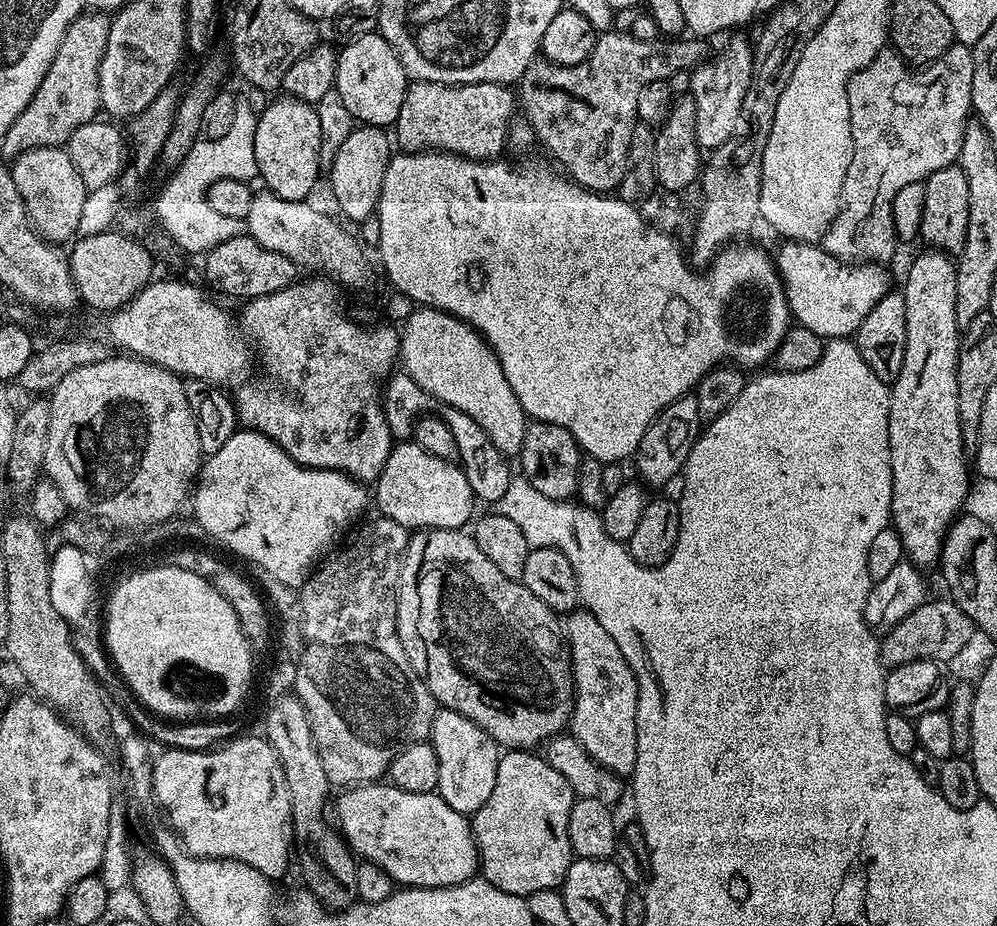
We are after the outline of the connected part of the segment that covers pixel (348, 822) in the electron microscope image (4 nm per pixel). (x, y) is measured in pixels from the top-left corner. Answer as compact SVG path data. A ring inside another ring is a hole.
M373 782L371 784L357 784L343 789L344 792L336 800L336 824L339 835L345 844L352 849L353 853L361 861L376 864L397 885L405 888L449 888L455 884L465 884L467 880L473 879L478 872L478 857L476 854L476 840L472 836L472 825L469 817L464 816L458 810L446 806L446 802L436 792L426 794L414 794L401 788L396 788L391 782Z

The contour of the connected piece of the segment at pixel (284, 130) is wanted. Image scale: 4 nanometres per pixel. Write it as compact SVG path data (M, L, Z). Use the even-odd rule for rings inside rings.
M287 94L272 99L276 98L264 109L261 107L256 118L254 158L258 162L258 176L261 181L264 179L263 187L278 198L307 201L322 175L322 126L318 126L313 105Z

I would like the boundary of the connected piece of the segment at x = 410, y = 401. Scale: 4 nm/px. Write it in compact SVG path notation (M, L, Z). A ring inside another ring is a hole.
M403 370L393 371L388 377L382 389L382 399L386 422L393 441L411 441L412 428L420 417L429 414L437 416L439 420L446 422L446 426L450 426L454 439L458 442L460 455L458 463L466 474L466 482L470 482L473 497L477 501L485 500L488 506L494 506L500 501L502 494L506 494L506 486L510 486L514 475L513 469L508 469L509 457L503 456L498 446L490 442L490 434L486 434L486 430L482 430L482 426L478 426L478 422L474 422L470 414L462 414L462 410L454 410L454 406L443 404L441 400L422 390L422 386L418 386L418 382L414 382L414 378Z

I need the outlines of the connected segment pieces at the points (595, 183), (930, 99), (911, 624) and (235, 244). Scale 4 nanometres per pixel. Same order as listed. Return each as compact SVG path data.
M612 30L607 33L606 39L608 39L608 48L601 47L599 50L593 52L588 59L583 60L581 64L575 64L574 66L552 64L543 58L532 60L530 66L526 66L526 74L522 74L522 78L518 81L518 104L522 110L524 107L525 117L523 116L523 119L526 121L528 127L532 129L533 137L538 141L538 144L540 140L541 146L561 164L559 167L563 169L575 183L579 184L581 188L597 194L608 194L613 190L619 189L620 183L622 182L622 174L626 174L628 155L630 154L630 134L634 134L634 126L638 122L636 111L638 110L638 94L642 94L642 86L646 86L655 80L663 80L666 82L671 76L678 74L678 70L691 72L693 68L697 68L699 64L703 64L710 56L710 51L708 52L709 41L704 38L688 38L692 40L684 40L685 38L640 40L638 37L627 32Z
M954 42L946 54L921 71L924 73L917 80L906 81L904 92L884 92L884 59L883 55L876 56L870 66L853 72L848 83L850 130L856 149L854 158L850 158L850 170L846 170L846 178L842 182L840 209L822 241L824 251L834 259L853 266L888 262L884 260L895 254L898 241L892 217L894 194L898 194L902 186L923 182L930 174L959 161L964 129L972 112L974 58L969 45Z
M929 599L914 614L906 614L902 622L898 622L893 628L887 629L879 637L880 662L885 669L897 668L906 662L915 660L935 660L945 662L952 660L972 640L972 635L977 635L978 629L957 604L951 599L944 600Z
M247 234L214 246L202 261L204 276L210 287L217 288L228 296L241 296L241 301L244 302L289 288L298 280L298 269L293 260L286 258L286 254L274 254L274 250L266 250L266 246Z

